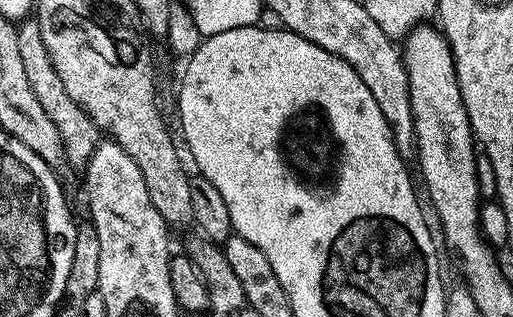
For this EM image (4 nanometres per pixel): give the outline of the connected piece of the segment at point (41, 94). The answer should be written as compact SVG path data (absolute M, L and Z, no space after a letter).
M32 19L25 20L19 26L18 32L20 35L18 51L22 51L22 67L26 67L26 79L30 79L30 87L34 91L38 103L42 103L42 111L46 111L46 115L50 115L50 123L54 123L54 127L58 127L58 135L62 138L62 147L64 148L64 160L69 166L73 165L77 171L83 170L87 166L88 160L94 155L96 146L100 144L102 132L91 121L90 115L74 103L69 95L66 95L62 81L51 65L46 47L43 46L37 22Z

